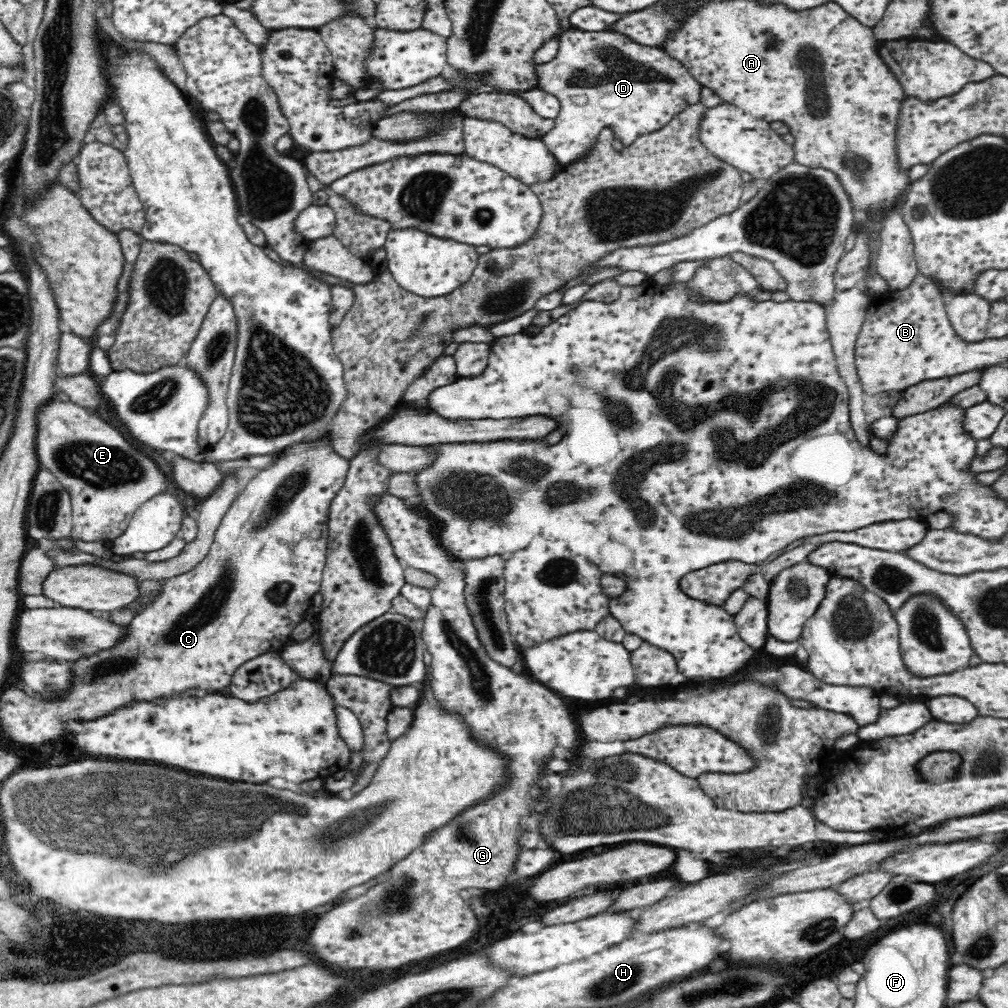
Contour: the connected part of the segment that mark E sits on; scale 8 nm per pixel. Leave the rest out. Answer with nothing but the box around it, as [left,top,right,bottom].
[34,396,174,545]

